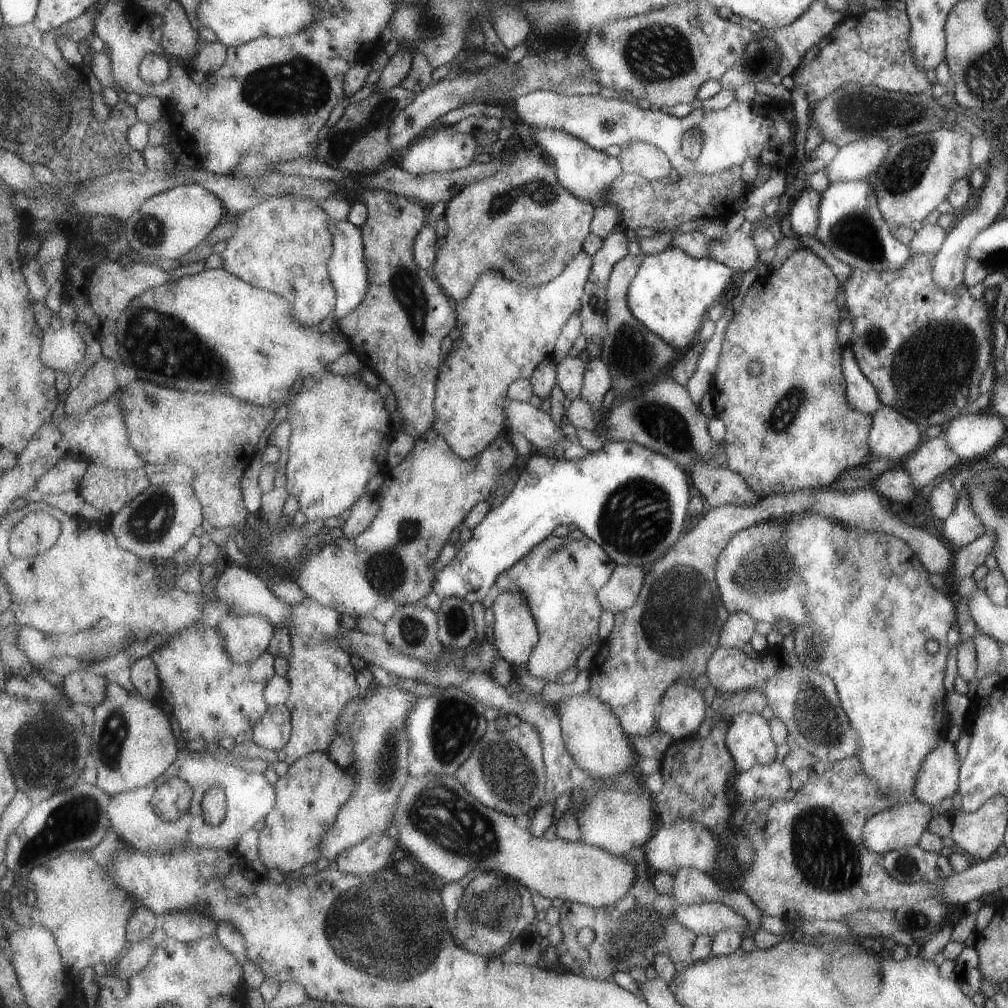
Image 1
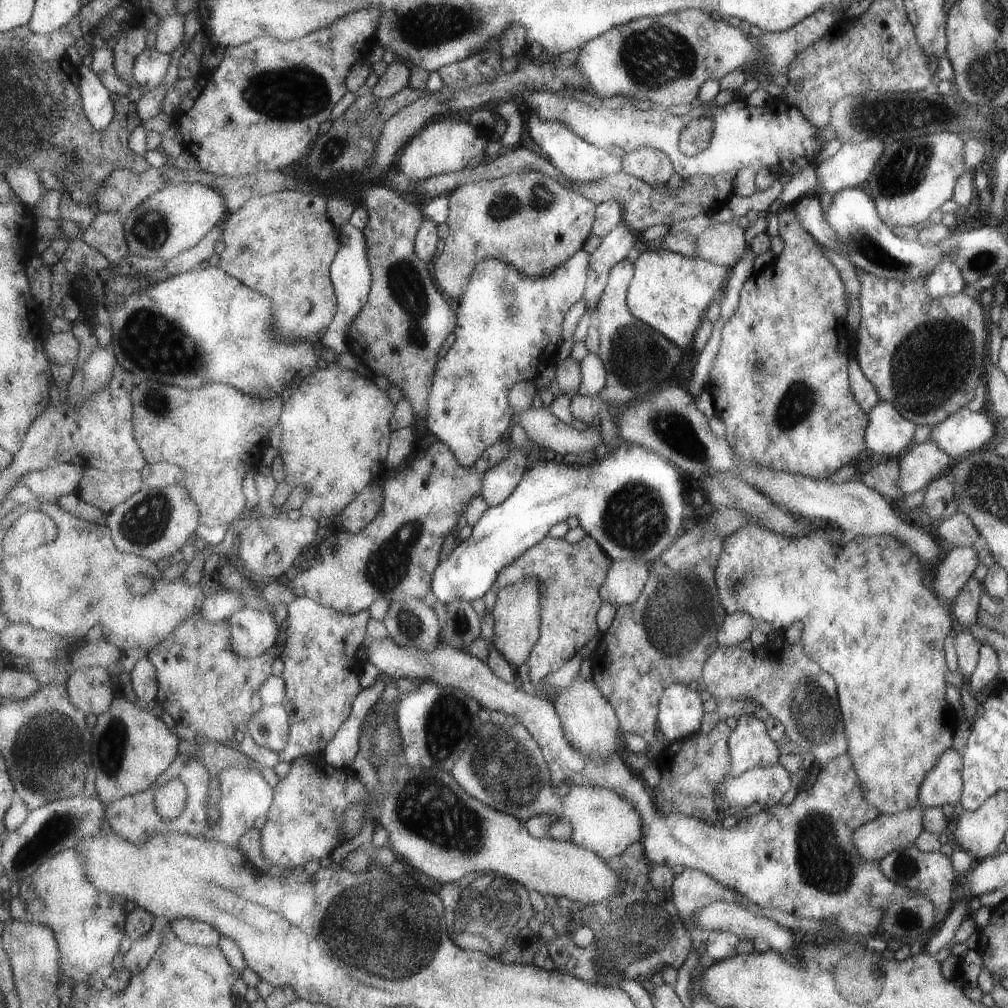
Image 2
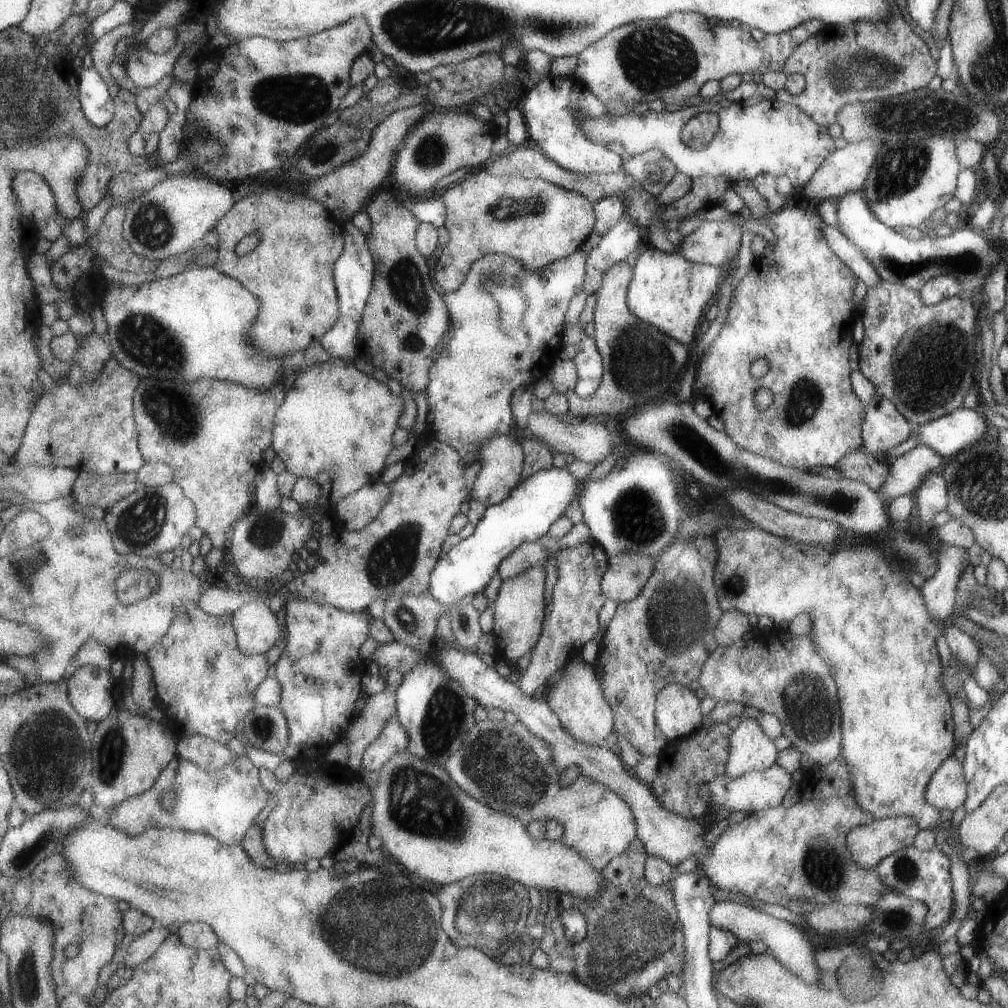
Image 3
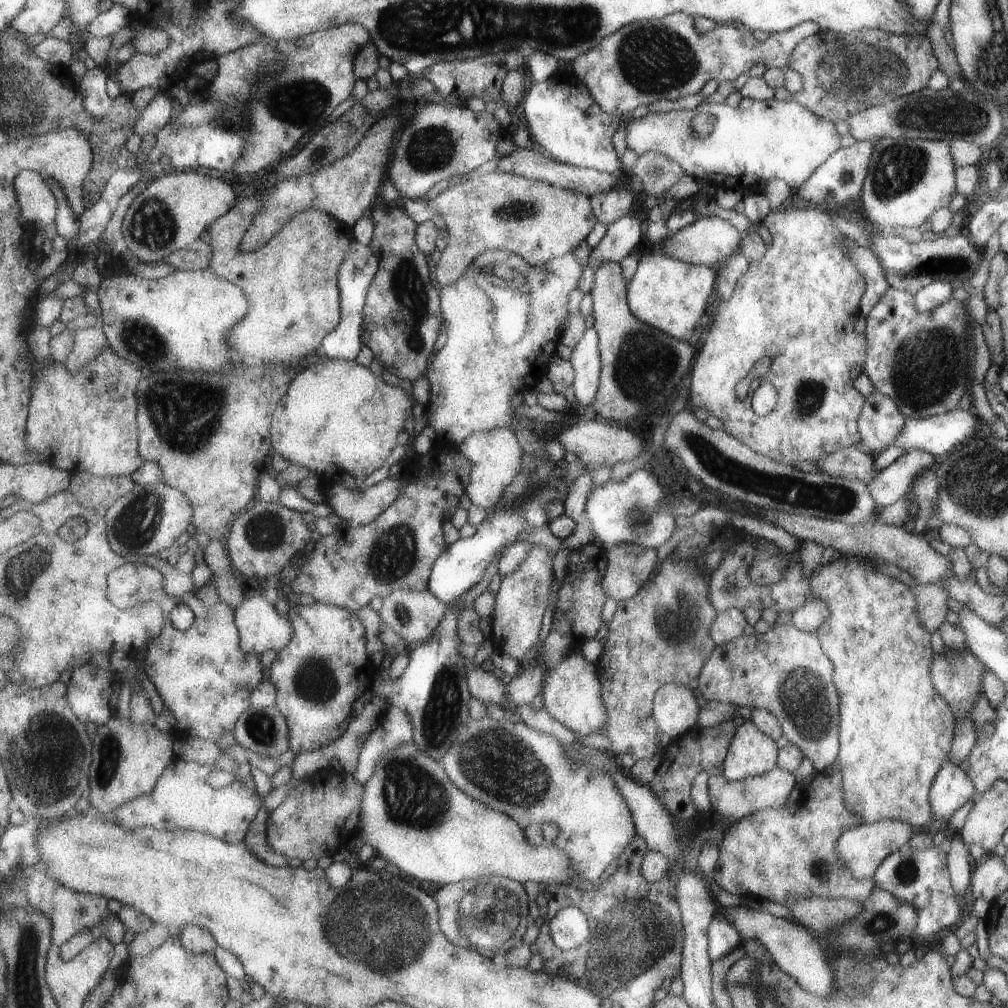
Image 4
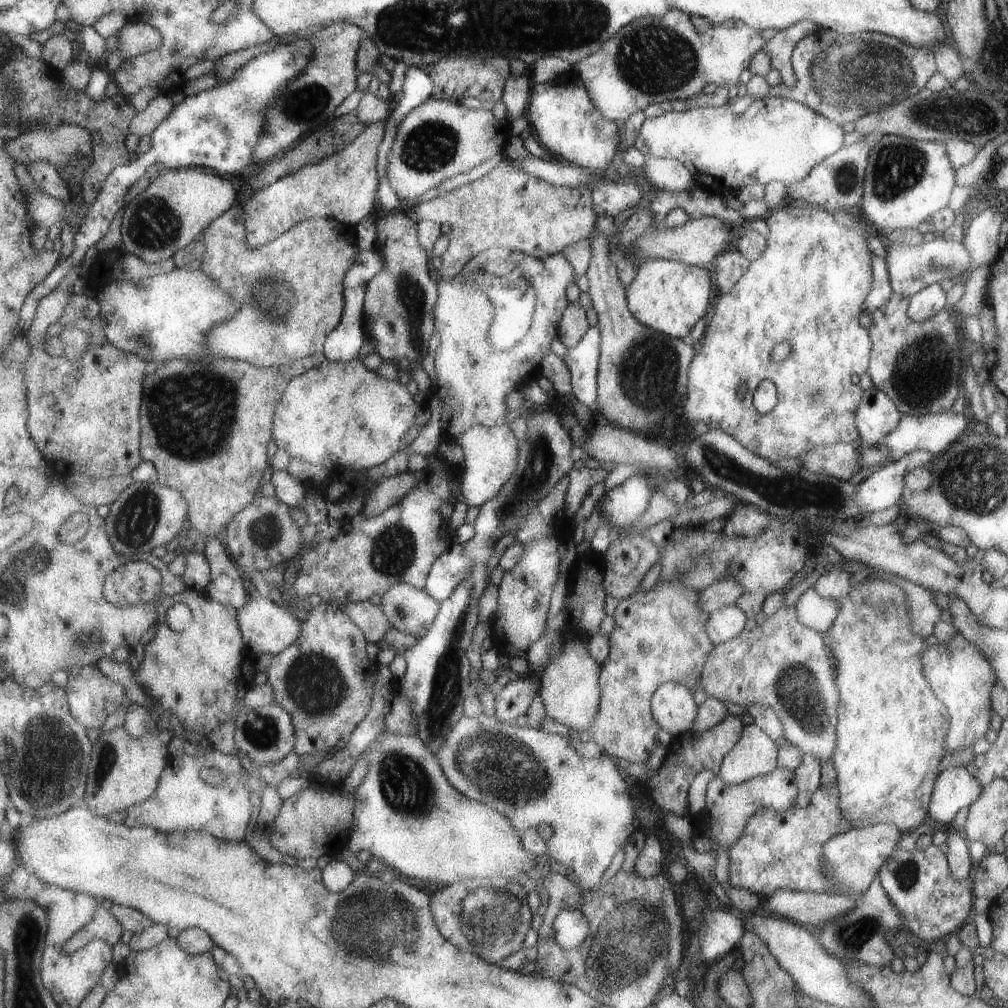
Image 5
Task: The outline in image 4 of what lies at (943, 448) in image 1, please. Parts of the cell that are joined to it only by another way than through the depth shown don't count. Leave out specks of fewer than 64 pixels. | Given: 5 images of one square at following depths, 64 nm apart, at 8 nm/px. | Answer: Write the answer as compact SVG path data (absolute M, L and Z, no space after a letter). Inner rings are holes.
M909 450L895 458L873 482L867 484L867 494L873 498L877 510L883 510L901 496L909 496L913 480L925 470L933 470L937 462L939 458L925 450Z

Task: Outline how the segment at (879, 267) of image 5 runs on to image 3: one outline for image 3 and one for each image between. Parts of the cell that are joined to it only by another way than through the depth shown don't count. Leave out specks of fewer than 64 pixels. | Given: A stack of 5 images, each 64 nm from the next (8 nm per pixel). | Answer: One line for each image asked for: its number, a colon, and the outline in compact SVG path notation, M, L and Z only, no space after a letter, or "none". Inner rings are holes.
3: M823 224L821 236L829 244L831 252L843 262L843 266L847 266L855 274L855 278L859 278L867 288L873 288L875 284L881 282L873 264L853 246L849 238L845 238L843 232L839 232L835 226Z
4: M845 238L841 242L843 252L849 256L849 260L855 264L855 268L859 270L859 274L863 274L865 280L865 294L859 298L859 314L863 314L863 318L869 314L869 310L875 306L875 302L879 302L879 298L885 294L885 290L889 288L879 258L875 258L875 254L869 248L857 246L855 240Z

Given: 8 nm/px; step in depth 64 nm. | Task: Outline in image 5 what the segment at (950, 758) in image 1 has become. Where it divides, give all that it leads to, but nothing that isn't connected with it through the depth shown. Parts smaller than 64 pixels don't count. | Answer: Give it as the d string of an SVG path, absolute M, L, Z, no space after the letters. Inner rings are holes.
M943 768L937 776L929 802L929 822L943 826L953 826L963 806L971 806L979 798L983 786L961 768Z

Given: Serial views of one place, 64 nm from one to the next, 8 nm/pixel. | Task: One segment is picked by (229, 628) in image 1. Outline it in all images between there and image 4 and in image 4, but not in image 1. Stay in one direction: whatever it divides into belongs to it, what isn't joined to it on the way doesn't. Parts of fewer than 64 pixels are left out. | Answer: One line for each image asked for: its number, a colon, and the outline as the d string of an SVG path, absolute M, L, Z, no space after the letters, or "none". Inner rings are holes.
2: M243 608L229 618L233 650L243 658L259 658L273 650L279 628L273 614Z
3: M249 602L235 614L239 648L247 656L263 656L283 638L283 628L275 612L263 602Z
4: M265 596L245 598L237 608L235 620L241 632L241 646L247 654L263 656L271 650L285 650L295 636L289 616L281 616Z

